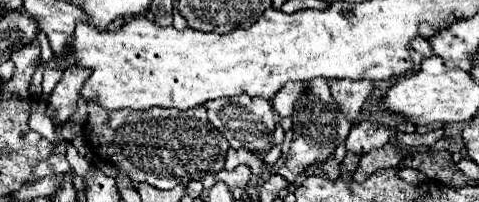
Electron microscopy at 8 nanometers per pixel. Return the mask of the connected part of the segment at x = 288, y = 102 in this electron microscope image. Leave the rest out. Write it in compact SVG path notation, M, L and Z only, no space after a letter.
M299 81L285 83L285 87L281 87L281 89L277 91L277 95L271 99L273 109L275 109L281 117L289 117L289 115L293 113L295 99L297 99L297 95L301 95L301 91L303 91L303 83L299 83Z

